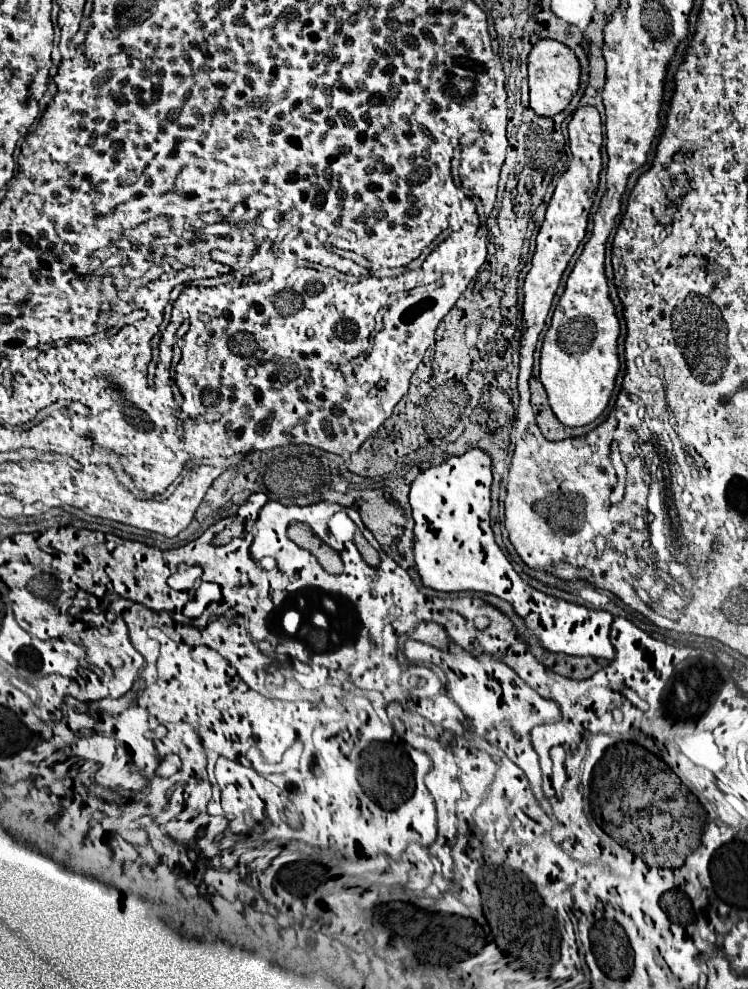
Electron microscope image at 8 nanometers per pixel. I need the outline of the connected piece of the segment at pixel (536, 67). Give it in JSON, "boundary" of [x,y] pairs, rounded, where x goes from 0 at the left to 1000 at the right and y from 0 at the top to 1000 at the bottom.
{"boundary":[[[742,39],[721,41],[707,54],[707,94],[710,108],[723,118],[739,118],[750,114],[766,100],[774,90],[777,80],[777,62],[771,56],[753,43]]]}

